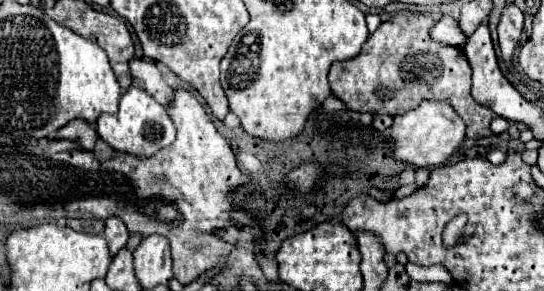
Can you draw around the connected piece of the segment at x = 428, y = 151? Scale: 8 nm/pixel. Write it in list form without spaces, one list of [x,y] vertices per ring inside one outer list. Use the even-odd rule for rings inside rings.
[[[425,101],[407,115],[393,117],[389,147],[393,159],[397,161],[415,167],[435,167],[445,163],[453,155],[453,151],[461,145],[463,139],[465,139],[465,123],[461,123],[461,119],[455,115],[449,103]]]

